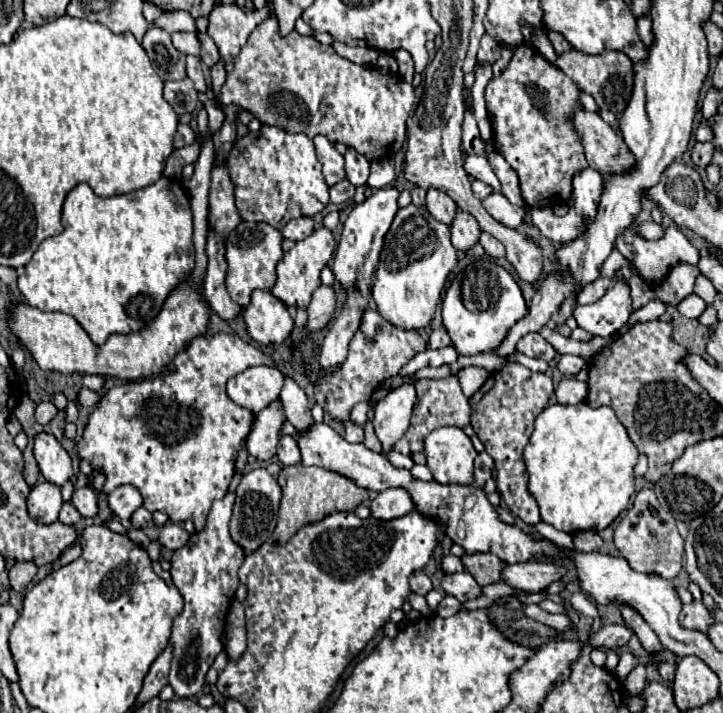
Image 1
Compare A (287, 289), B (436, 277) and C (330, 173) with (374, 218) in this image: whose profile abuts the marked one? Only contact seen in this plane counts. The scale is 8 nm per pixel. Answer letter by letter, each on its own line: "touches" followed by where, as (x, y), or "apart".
A: touches (333, 254)
B: touches (381, 249)
C: apart

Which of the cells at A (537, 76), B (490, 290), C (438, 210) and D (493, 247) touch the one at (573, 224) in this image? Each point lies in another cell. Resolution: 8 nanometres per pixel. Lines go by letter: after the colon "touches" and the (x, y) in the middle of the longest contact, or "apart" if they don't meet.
A: touches (542, 207)
B: apart
C: apart
D: apart

